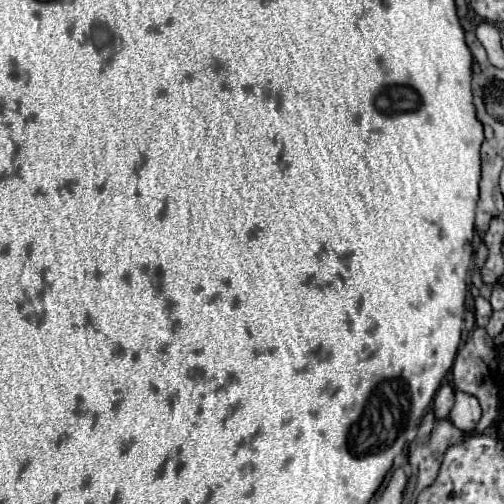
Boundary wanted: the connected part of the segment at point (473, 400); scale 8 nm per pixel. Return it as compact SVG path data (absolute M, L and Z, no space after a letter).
M456 392L456 404L448 414L452 424L464 432L474 432L480 416L482 416L482 408L478 398L466 392Z

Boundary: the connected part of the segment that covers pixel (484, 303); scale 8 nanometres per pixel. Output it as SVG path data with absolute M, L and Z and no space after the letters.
M476 298L474 314L476 314L476 326L486 328L488 318L490 318L490 314L492 314L492 306L490 306L490 302L488 302L488 300L484 300L484 298Z

